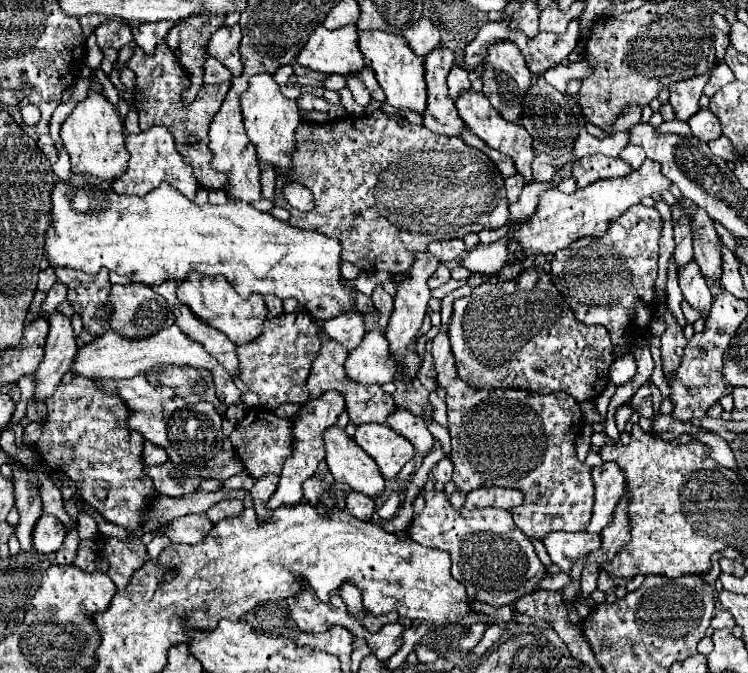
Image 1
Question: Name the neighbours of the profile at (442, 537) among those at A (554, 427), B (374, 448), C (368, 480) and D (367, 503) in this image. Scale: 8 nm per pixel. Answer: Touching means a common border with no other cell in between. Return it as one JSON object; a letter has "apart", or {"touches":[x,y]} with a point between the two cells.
{"A":{"touches":[517,526]},"B":"apart","C":"apart","D":"apart"}

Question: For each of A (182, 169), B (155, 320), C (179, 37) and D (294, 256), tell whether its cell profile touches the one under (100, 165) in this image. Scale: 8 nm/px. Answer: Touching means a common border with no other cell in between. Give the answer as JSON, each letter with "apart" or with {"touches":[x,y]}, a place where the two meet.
{"A":{"touches":[128,159]},"B":"apart","C":"apart","D":{"touches":[91,175]}}

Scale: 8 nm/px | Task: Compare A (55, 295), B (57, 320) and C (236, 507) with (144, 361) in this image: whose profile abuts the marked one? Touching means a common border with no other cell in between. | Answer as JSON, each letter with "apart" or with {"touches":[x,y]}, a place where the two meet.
{"A":"apart","B":{"touches":[74,357]},"C":"apart"}

